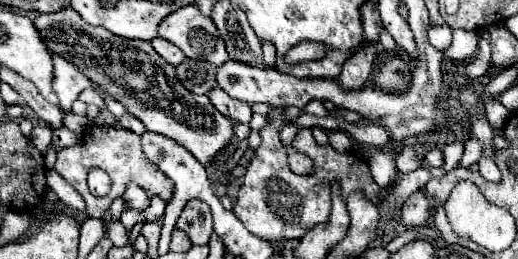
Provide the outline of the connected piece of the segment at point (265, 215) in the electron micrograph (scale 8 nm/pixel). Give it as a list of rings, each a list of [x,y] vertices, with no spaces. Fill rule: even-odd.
[[[270,108],[268,118],[272,124],[264,130],[260,130],[262,144],[256,150],[256,156],[252,158],[250,166],[246,168],[244,184],[238,192],[236,204],[232,212],[236,218],[258,238],[266,242],[280,242],[280,240],[300,240],[308,230],[312,230],[318,224],[328,224],[330,220],[330,206],[332,204],[331,186],[332,182],[340,184],[344,200],[355,192],[362,192],[364,198],[378,204],[380,196],[384,194],[384,188],[380,188],[372,174],[370,166],[364,158],[358,158],[354,152],[340,154],[330,144],[320,146],[312,138],[312,132],[302,128],[294,138],[294,150],[306,154],[314,162],[312,174],[294,174],[288,166],[288,154],[280,144],[278,130],[284,124],[282,108]]]

